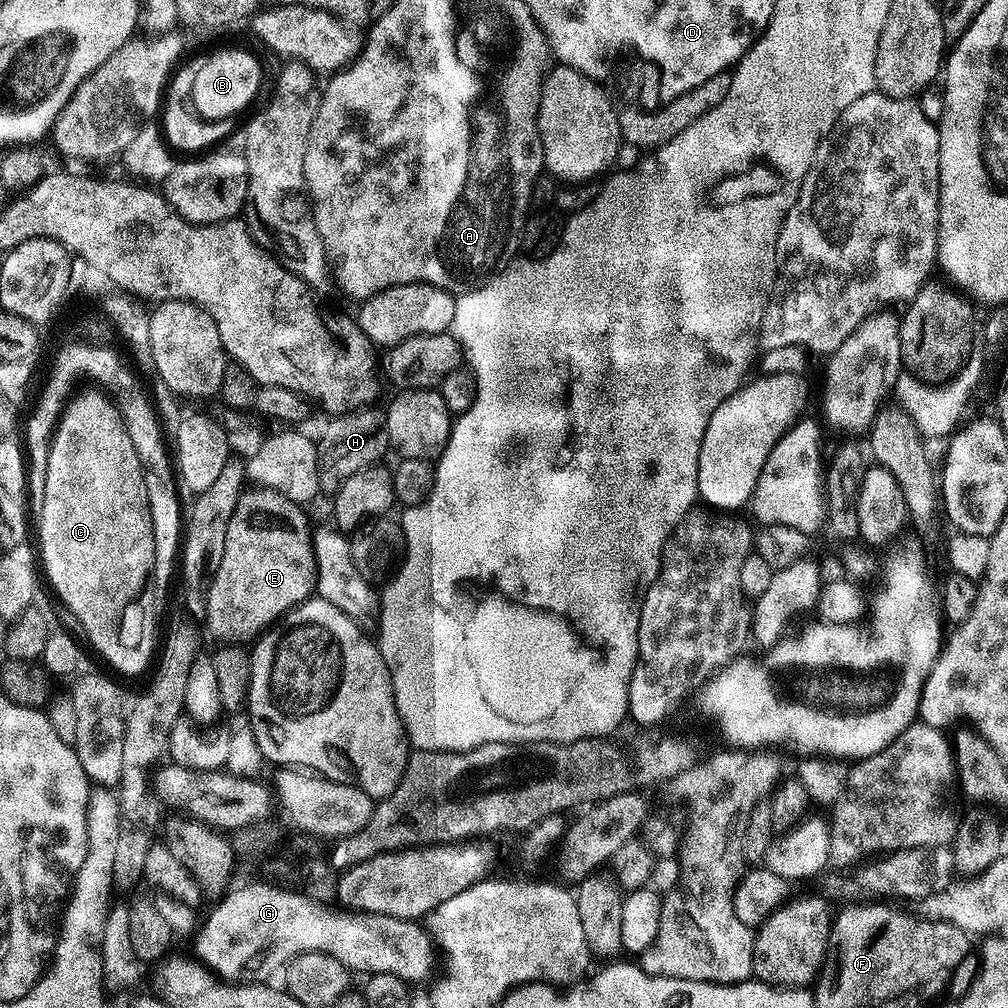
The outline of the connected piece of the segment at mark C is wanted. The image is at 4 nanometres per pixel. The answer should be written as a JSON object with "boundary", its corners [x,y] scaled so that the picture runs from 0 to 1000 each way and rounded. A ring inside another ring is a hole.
{"boundary":[[[88,383],[83,393],[72,392],[66,398],[65,407],[61,408],[58,416],[58,424],[53,428],[51,436],[51,448],[48,451],[48,461],[45,466],[45,480],[42,499],[44,499],[44,552],[42,548],[42,567],[52,574],[52,583],[60,590],[60,595],[67,599],[71,607],[75,607],[75,615],[81,621],[84,632],[90,627],[95,627],[95,638],[90,641],[103,643],[104,656],[112,659],[119,667],[127,671],[135,671],[139,663],[147,659],[146,646],[140,645],[141,640],[135,636],[135,627],[119,627],[119,603],[127,603],[127,595],[135,595],[135,579],[143,579],[148,574],[153,562],[153,522],[149,518],[149,506],[145,494],[145,478],[143,477],[143,459],[137,454],[137,446],[129,438],[129,431],[123,426],[123,416],[115,406],[115,398],[106,388],[95,383]]]}

